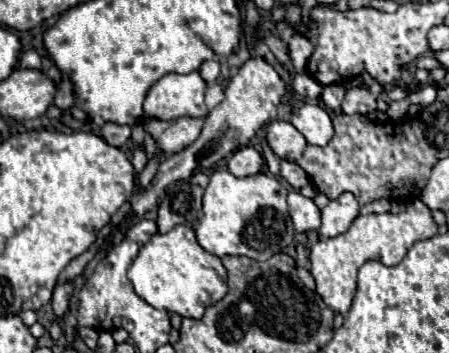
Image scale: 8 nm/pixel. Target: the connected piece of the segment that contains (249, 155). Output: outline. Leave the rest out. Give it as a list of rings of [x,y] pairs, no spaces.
[[[245,146],[245,148],[239,148],[239,150],[231,156],[227,168],[229,168],[231,174],[235,174],[235,176],[239,176],[239,178],[243,178],[243,176],[253,176],[253,174],[259,174],[259,172],[261,172],[261,168],[263,168],[263,158],[261,158],[261,154],[259,154],[255,148]]]

